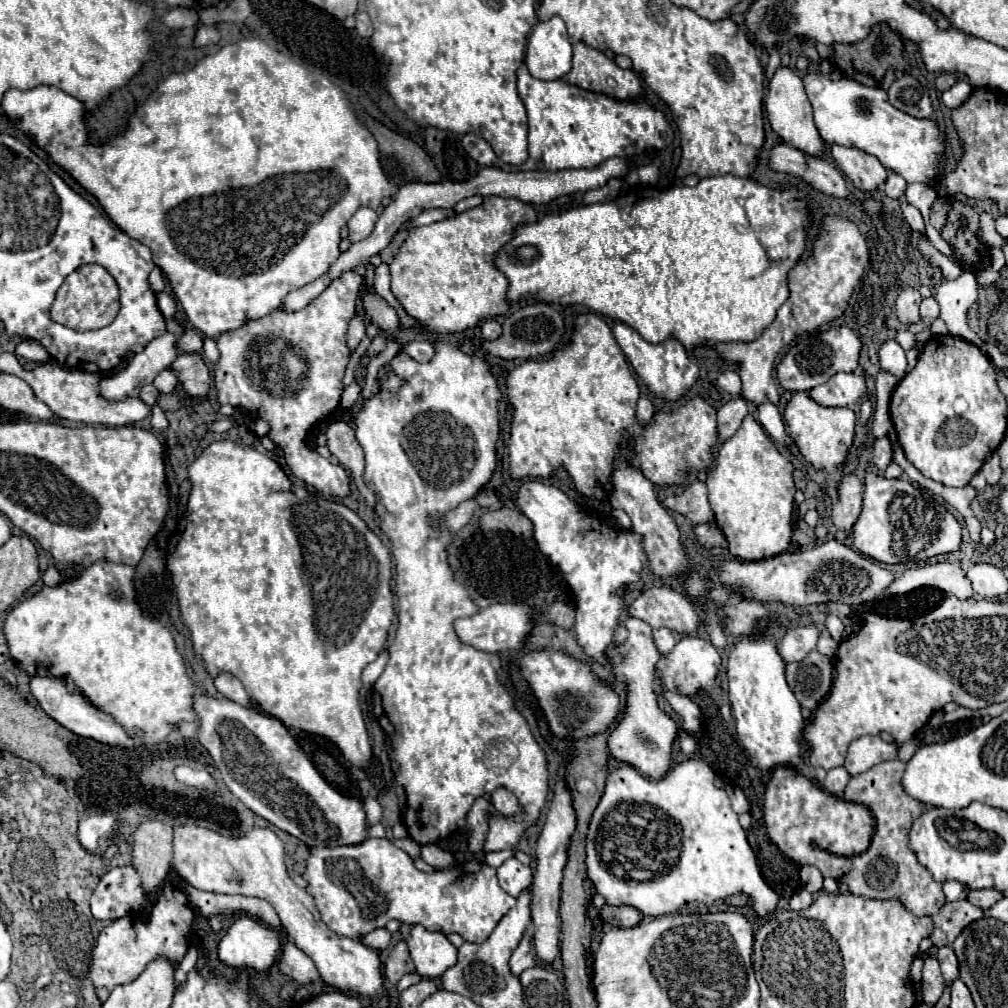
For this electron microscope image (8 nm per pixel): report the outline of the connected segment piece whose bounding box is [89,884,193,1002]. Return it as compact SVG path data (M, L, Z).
M163 884L157 892L159 902L151 906L151 912L145 920L137 916L123 916L105 926L97 938L97 948L93 950L93 960L89 966L89 978L95 984L97 996L101 1002L109 998L117 986L117 978L139 976L143 966L149 964L155 956L169 956L173 962L179 962L187 952L187 934L193 922L193 910L183 892L175 892L171 884Z

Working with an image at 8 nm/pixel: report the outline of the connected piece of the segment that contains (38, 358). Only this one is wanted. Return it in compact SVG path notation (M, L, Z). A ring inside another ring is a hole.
M21 340L21 342L17 344L17 348L15 348L15 354L17 354L17 356L23 356L25 360L39 362L39 364L49 362L47 350L45 350L37 340Z

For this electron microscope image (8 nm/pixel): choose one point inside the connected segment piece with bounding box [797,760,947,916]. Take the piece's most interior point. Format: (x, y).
(887, 869)

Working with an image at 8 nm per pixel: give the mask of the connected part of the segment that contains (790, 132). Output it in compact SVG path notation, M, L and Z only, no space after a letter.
M777 68L773 80L769 82L765 108L767 108L767 118L769 118L771 128L783 138L783 142L789 142L795 148L799 148L811 156L823 152L823 140L821 140L821 136L813 124L811 102L807 100L803 80L795 72L791 72L789 68Z

